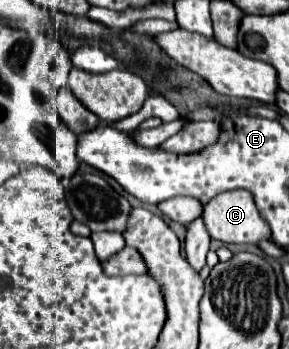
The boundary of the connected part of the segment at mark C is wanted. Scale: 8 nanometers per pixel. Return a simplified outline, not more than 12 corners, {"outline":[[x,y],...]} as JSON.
{"outline":[[230,190],[204,204],[210,238],[268,240],[252,194]]}

